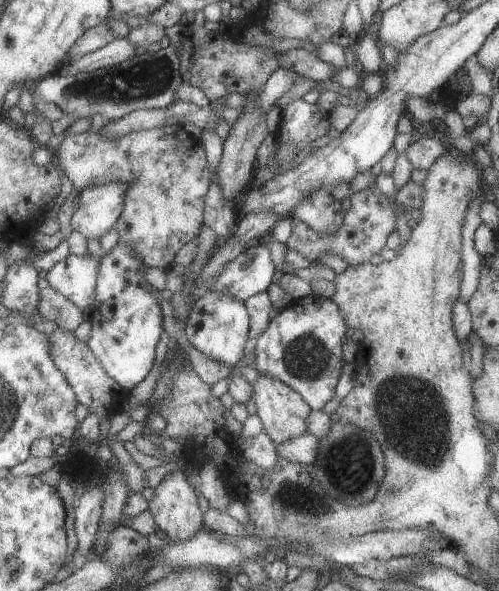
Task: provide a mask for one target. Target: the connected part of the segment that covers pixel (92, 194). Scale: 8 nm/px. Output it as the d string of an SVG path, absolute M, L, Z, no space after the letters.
M123 181L83 188L78 195L77 209L70 219L71 229L81 233L87 241L98 241L119 219L127 188Z

